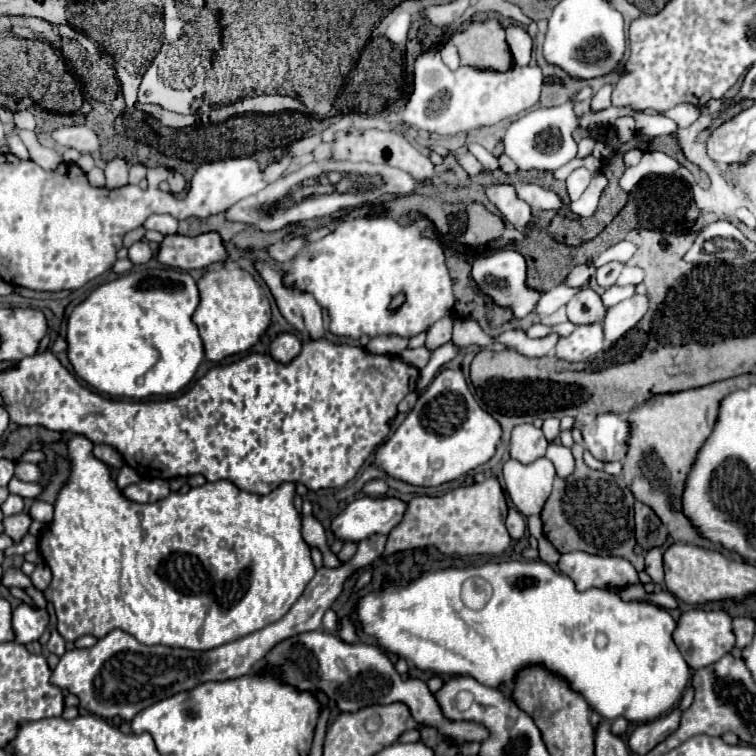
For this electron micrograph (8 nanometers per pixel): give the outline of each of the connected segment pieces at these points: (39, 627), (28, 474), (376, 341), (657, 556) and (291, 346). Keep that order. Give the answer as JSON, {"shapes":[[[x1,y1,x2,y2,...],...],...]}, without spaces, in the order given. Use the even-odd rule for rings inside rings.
{"shapes":[[[21,604,13,610,13,634,15,644,29,644,39,640,43,630,49,624,49,614,45,610,33,610,27,604]],[[21,462,21,464,17,464,17,478,23,482,37,482,41,478,41,470,37,464]],[[379,336,369,340,367,352,369,354,387,354,387,356,397,356,407,348,409,340,401,340,399,336]],[[657,548,653,552,647,552,645,572,653,578,655,584,663,582,663,552,657,552]],[[279,334,269,346,269,356,279,364,289,364,299,352,301,340,295,334]]]}

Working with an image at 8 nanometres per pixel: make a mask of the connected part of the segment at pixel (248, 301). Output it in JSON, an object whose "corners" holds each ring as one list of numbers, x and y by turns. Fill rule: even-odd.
{"corners":[[223,266,219,270,207,270,199,280,201,304,193,314,193,322,199,328,199,336,205,344,205,356,211,362,221,362,227,356,235,356,251,350,257,340,267,332,271,324,271,306,261,286,253,276,239,266]]}

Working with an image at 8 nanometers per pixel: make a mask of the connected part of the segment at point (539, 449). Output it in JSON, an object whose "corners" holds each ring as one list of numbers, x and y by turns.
{"corners":[[521,424,513,428,509,446,511,458,519,460,521,464,531,464,537,458,545,456,545,450,547,450,547,440,543,436,543,430,535,428,533,424]]}

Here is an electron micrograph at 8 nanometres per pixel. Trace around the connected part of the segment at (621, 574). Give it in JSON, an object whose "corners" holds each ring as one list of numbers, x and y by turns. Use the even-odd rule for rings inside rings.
{"corners":[[587,552,561,554,559,570,575,582,579,592,587,588,625,588,639,584,637,570,617,556,593,556]]}

